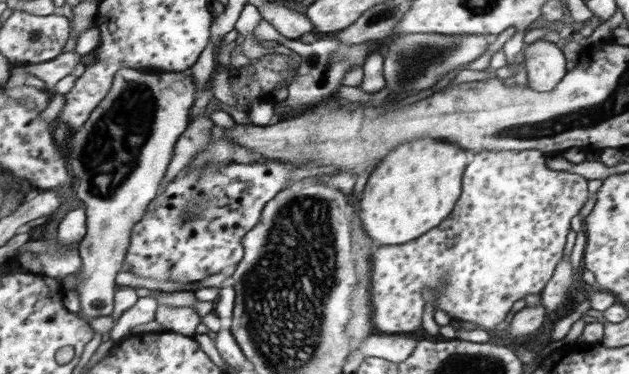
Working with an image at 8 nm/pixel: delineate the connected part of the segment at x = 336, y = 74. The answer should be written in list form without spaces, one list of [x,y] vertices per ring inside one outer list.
[[[265,19],[254,28],[252,32],[254,38],[260,41],[277,42],[286,48],[294,51],[301,58],[300,68],[297,70],[295,79],[290,82],[289,96],[286,101],[282,102],[281,107],[295,107],[300,106],[316,106],[316,104],[324,103],[326,99],[334,97],[338,93],[340,86],[343,86],[344,75],[346,71],[350,71],[354,64],[362,64],[368,58],[370,53],[370,46],[372,42],[364,41],[360,44],[343,43],[338,37],[333,34],[327,39],[319,39],[317,41],[310,39],[292,40],[287,36],[281,35],[270,23]]]

